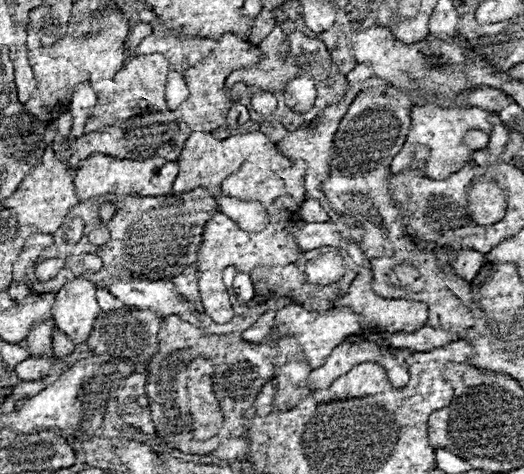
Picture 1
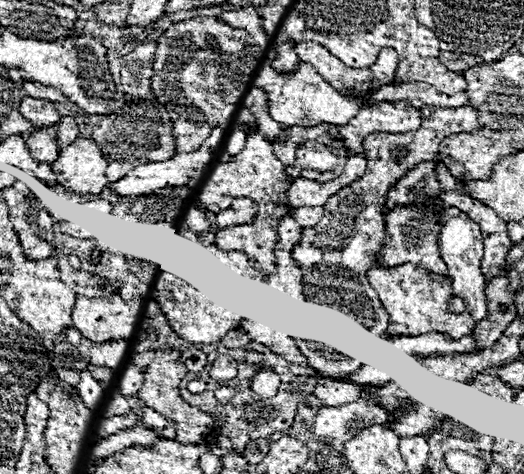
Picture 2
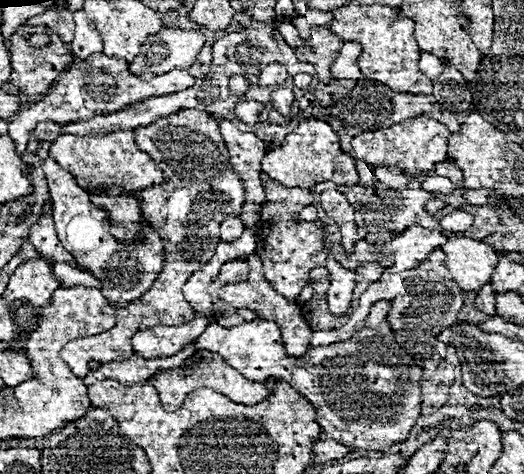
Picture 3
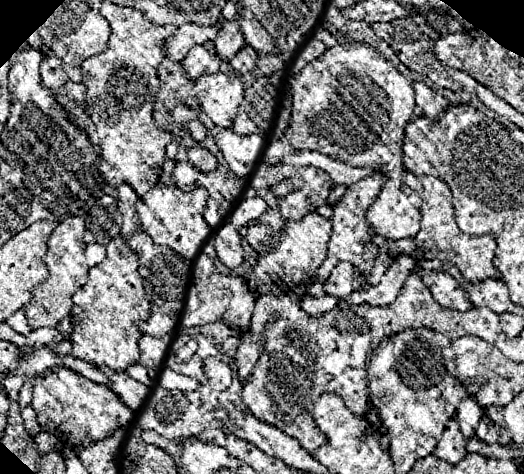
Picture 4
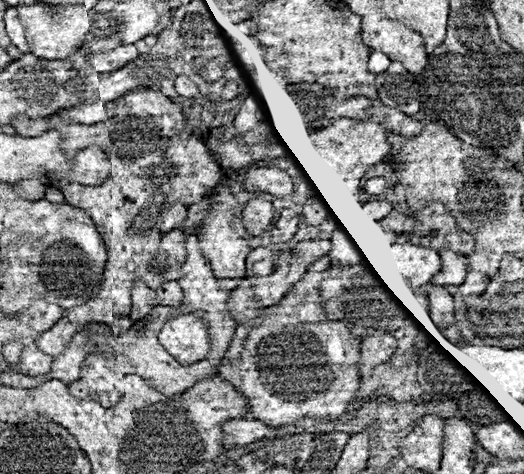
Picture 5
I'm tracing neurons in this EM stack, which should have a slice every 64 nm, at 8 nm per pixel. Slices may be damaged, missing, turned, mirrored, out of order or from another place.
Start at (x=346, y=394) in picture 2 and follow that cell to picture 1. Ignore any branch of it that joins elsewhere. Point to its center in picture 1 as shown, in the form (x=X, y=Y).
(x=314, y=141)

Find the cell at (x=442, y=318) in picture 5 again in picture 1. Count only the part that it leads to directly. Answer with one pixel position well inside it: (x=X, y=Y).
(x=31, y=369)

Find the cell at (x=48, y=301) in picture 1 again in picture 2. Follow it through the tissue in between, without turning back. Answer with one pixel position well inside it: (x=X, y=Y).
(x=12, y=152)

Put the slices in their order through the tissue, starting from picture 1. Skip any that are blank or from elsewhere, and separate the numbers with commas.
1, 2, 3, 4, 5

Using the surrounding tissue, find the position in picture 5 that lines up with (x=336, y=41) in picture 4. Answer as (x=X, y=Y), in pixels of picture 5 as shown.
(x=362, y=396)

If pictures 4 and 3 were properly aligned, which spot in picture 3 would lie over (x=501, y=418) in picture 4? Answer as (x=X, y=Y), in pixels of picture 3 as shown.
(x=32, y=294)

